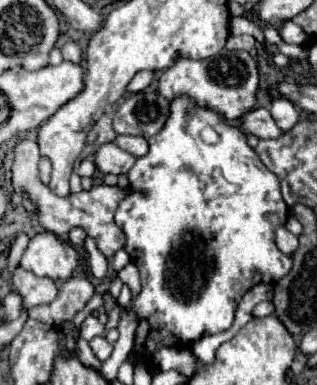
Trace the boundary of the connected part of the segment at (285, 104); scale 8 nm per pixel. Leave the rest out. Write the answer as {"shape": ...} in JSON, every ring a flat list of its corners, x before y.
{"shape":[[285,98,273,100,269,112,273,114,273,120,277,122,277,126,279,126,283,132,291,130,291,128,297,124,297,120,299,120,297,108,295,108,289,100,285,100]]}

